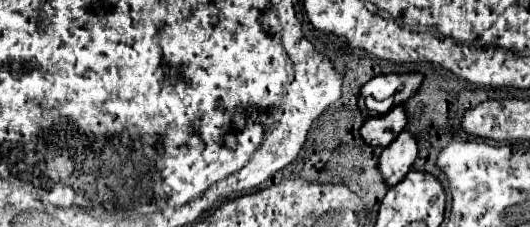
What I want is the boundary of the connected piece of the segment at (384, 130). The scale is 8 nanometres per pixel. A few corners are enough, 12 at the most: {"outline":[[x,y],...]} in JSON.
{"outline":[[403,105],[367,119],[359,135],[385,147],[405,129]]}

